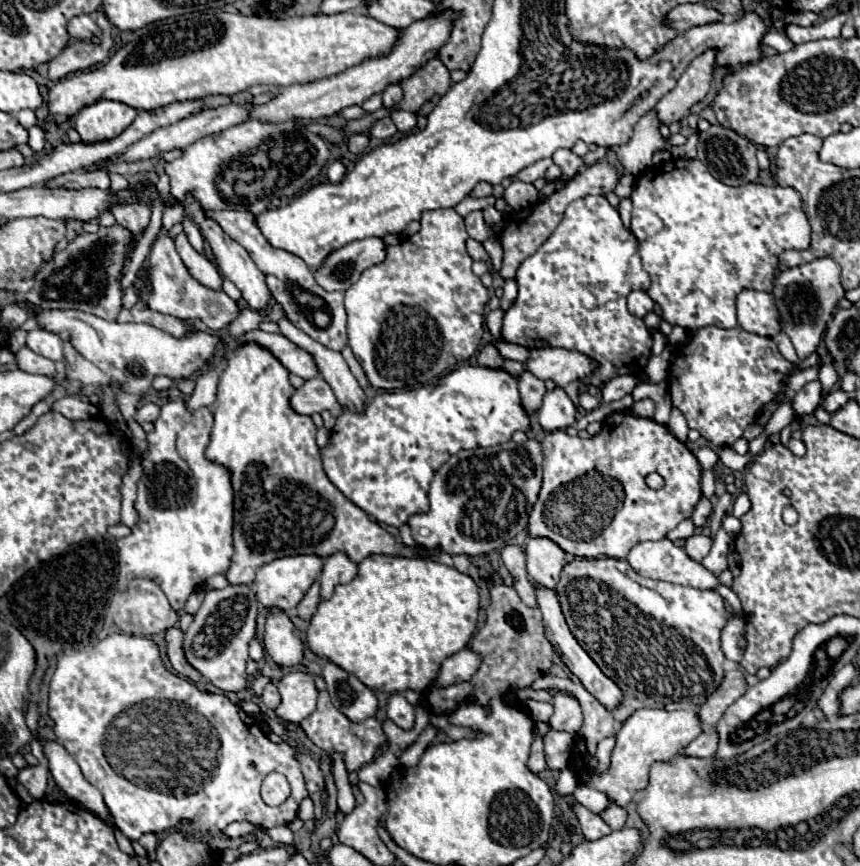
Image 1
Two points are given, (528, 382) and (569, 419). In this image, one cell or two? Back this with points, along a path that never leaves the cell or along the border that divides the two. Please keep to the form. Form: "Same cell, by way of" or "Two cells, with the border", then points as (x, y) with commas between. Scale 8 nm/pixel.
Two cells, with the border (534, 418), (538, 413), (538, 410), (541, 408), (543, 397), (545, 396), (545, 393), (547, 393), (548, 390)

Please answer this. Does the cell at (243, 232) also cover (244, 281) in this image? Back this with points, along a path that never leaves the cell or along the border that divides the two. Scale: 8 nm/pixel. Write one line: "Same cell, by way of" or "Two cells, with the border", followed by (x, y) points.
Two cells, with the border (224, 231), (228, 238), (237, 241), (239, 245), (242, 245), (247, 250), (253, 263), (257, 265), (257, 269), (264, 276)

